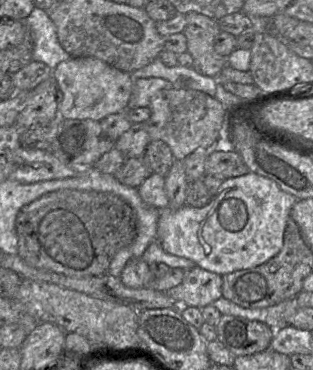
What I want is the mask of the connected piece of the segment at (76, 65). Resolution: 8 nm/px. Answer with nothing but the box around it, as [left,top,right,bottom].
[52,58,133,121]

